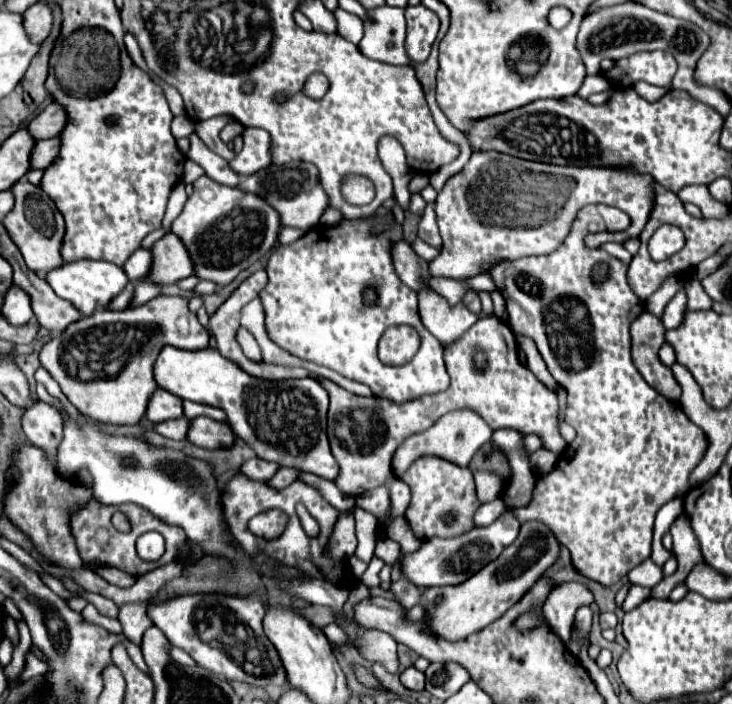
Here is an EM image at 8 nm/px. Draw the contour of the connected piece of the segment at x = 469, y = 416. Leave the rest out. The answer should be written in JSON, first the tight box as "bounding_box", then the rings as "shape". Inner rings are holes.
{"bounding_box":[391,409,493,475],"shape":[[[469,409],[449,411],[437,423],[433,423],[429,429],[411,435],[409,439],[405,439],[399,445],[399,449],[395,451],[393,463],[391,463],[393,473],[401,475],[401,471],[407,471],[409,463],[413,463],[413,459],[417,459],[417,455],[437,455],[437,457],[449,459],[461,467],[467,467],[469,461],[473,459],[473,455],[481,449],[481,445],[491,441],[491,435],[493,435],[493,429],[475,411],[469,411]]]}

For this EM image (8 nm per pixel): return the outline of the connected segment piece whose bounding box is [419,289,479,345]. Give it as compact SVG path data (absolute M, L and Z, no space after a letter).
M433 289L419 291L419 317L429 333L433 333L443 345L461 337L461 333L479 319L479 315L471 313L463 303L451 307L447 299Z

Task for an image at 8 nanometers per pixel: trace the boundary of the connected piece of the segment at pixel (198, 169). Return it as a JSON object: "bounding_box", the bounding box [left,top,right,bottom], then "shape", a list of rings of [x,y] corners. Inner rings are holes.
{"bounding_box":[183,159,203,184],"shape":[[[186,159],[183,171],[183,181],[185,181],[185,184],[192,184],[201,175],[203,175],[203,167],[197,165],[197,163],[193,163],[190,159]]]}

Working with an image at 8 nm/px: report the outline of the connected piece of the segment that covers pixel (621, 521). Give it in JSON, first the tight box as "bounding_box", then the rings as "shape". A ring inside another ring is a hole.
{"bounding_box":[489,205,707,585],"shape":[[[587,205],[583,207],[577,217],[573,221],[573,227],[571,227],[571,233],[565,237],[565,241],[561,243],[559,249],[555,249],[553,253],[549,255],[537,255],[537,257],[525,257],[525,259],[517,259],[513,263],[499,263],[497,267],[493,267],[493,271],[489,271],[499,287],[499,293],[505,297],[505,303],[507,303],[507,313],[509,313],[509,327],[513,327],[513,333],[517,335],[523,335],[523,337],[529,337],[535,341],[543,361],[547,363],[547,369],[551,371],[551,375],[555,377],[555,381],[565,387],[567,391],[567,407],[565,407],[565,421],[569,425],[573,425],[577,429],[577,437],[573,443],[567,445],[567,449],[561,453],[557,465],[553,471],[545,473],[545,475],[539,475],[537,477],[537,487],[535,487],[535,495],[533,495],[533,503],[531,507],[521,507],[521,509],[515,509],[515,515],[521,523],[529,521],[529,519],[535,519],[535,521],[541,521],[545,523],[547,527],[553,529],[553,533],[557,535],[559,543],[565,545],[569,551],[571,551],[571,559],[573,559],[573,565],[577,567],[579,573],[583,573],[585,577],[593,579],[593,581],[599,581],[603,585],[613,585],[617,583],[621,577],[625,577],[637,563],[641,563],[641,559],[647,559],[651,557],[651,541],[653,541],[653,521],[655,521],[655,515],[657,511],[671,499],[683,495],[687,489],[689,489],[689,475],[691,471],[699,465],[699,461],[703,459],[705,451],[707,451],[707,435],[705,431],[701,431],[701,427],[697,427],[681,409],[679,403],[675,401],[669,401],[665,399],[661,393],[657,393],[653,387],[647,385],[647,381],[641,377],[641,373],[635,369],[633,365],[633,359],[631,359],[631,335],[629,335],[629,325],[633,323],[633,319],[637,319],[643,311],[645,311],[645,303],[633,293],[629,281],[627,281],[627,265],[623,261],[619,261],[617,257],[611,257],[607,251],[603,249],[587,249],[583,247],[583,235],[587,233],[597,233],[597,231],[621,231],[621,229],[627,229],[631,223],[629,215],[625,215],[621,209],[615,209],[615,207],[609,207],[609,205]],[[593,263],[609,263],[609,267],[613,267],[613,275],[609,275],[609,279],[601,285],[593,285],[593,281],[589,279],[589,271],[593,269]],[[571,313],[587,313],[591,317],[591,321],[587,321],[585,317],[571,317]]]}

